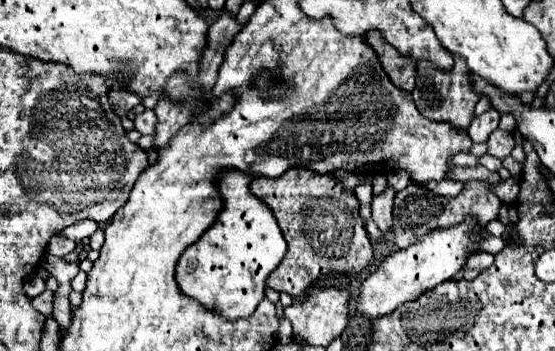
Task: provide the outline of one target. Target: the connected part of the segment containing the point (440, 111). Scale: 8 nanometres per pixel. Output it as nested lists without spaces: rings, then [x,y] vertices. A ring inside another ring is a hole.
[[[455,57],[457,63],[453,71],[433,71],[429,63],[417,65],[417,87],[413,89],[413,103],[419,109],[421,115],[425,115],[431,121],[443,121],[457,129],[467,129],[473,119],[473,109],[477,105],[477,95],[473,95],[473,87],[469,87],[469,69],[467,63],[459,57]]]

